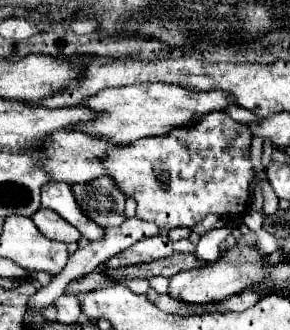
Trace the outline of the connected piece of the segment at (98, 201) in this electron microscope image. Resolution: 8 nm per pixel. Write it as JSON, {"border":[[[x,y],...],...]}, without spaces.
{"border":[[[98,177],[88,183],[72,185],[74,197],[84,213],[102,227],[118,227],[124,215],[126,195],[108,177]]]}

